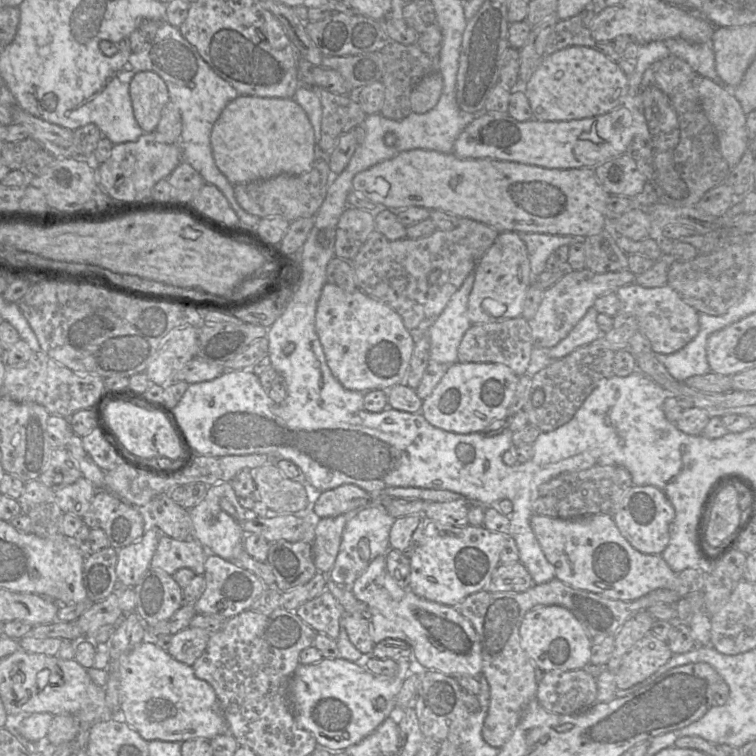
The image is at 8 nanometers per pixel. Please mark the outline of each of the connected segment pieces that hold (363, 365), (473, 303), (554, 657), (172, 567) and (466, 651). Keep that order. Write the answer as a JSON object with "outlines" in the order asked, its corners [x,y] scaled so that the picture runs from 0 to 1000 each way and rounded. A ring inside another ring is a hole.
{"outlines":[[[[431,374],[419,402],[417,437],[433,483],[456,515],[513,515],[534,503],[549,452],[530,418],[515,405],[476,384],[463,388]]],[[[685,307],[661,308],[634,344],[628,370],[619,396],[619,418],[624,427],[661,426],[690,417],[696,388],[705,374],[697,327]]],[[[738,800],[709,802],[700,807],[687,831],[688,852],[710,885],[767,886],[780,878],[782,844],[761,815]]],[[[216,708],[200,742],[201,753],[213,753],[224,761],[229,761],[241,751],[254,754],[258,761],[270,761],[272,742],[272,726],[259,714],[237,714]]],[[[509,734],[500,735],[489,745],[484,755],[467,771],[464,782],[472,794],[485,798],[491,807],[491,841],[495,852],[512,844],[533,847],[542,853],[546,870],[566,886],[602,897],[607,893],[632,896],[638,892],[636,852],[622,821],[611,815],[603,803],[571,796],[542,780],[532,779],[513,759]]]]}

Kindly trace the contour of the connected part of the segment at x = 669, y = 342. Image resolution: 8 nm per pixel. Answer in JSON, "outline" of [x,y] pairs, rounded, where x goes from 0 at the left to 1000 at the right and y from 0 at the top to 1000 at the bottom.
{"outline":[[[841,374],[819,380],[815,385],[820,398],[820,413],[839,418],[844,425],[844,438],[860,451],[862,466],[889,468],[910,455],[925,439],[925,413],[909,402],[885,377],[876,380],[851,380]]]}

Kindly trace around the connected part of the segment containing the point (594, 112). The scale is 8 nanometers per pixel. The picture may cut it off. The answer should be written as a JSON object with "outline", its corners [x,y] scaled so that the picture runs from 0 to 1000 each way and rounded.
{"outline":[[[753,61],[722,73],[717,83],[694,112],[688,112],[696,124],[705,149],[713,160],[750,160],[780,156],[802,151],[817,142],[828,140],[832,123],[832,101],[817,83],[795,67],[776,61]]]}

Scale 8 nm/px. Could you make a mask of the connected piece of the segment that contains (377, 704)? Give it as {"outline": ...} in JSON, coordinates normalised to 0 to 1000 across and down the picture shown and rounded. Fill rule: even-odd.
{"outline":[[[427,870],[415,878],[396,878],[386,894],[382,918],[385,938],[394,959],[417,974],[422,988],[437,993],[455,993],[462,987],[475,983],[522,938],[524,922],[538,897],[544,870],[522,873],[526,877],[526,888],[521,896],[493,893],[480,881],[454,870]]]}

